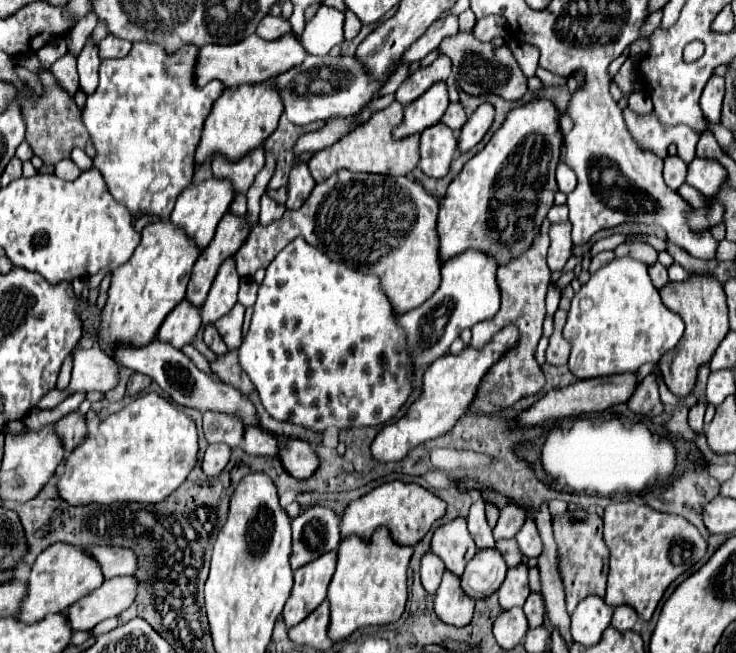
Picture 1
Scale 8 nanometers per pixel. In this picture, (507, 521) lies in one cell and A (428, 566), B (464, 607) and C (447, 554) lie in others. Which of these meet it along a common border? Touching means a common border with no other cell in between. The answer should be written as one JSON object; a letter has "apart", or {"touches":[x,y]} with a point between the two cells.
{"A":"apart","B":"apart","C":"apart"}

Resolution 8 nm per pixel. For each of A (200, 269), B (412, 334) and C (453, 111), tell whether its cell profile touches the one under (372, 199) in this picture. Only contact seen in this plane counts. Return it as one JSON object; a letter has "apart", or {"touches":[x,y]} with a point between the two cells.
{"A":{"touches":[244,241]},"B":{"touches":[428,297]},"C":"apart"}

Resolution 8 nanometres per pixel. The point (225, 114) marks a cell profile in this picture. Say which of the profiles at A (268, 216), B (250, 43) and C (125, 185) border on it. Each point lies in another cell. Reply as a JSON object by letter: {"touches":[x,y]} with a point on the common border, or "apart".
{"A":"apart","B":{"touches":[249,83]},"C":{"touches":[203,126]}}

